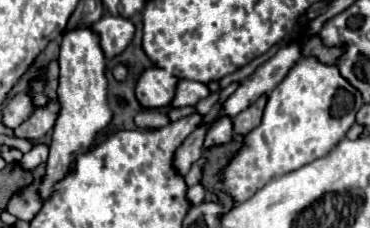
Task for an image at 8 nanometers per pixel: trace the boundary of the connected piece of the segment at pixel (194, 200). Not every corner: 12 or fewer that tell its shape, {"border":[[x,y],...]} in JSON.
{"border":[[201,184],[188,189],[186,200],[190,206],[202,202],[206,189]]}

